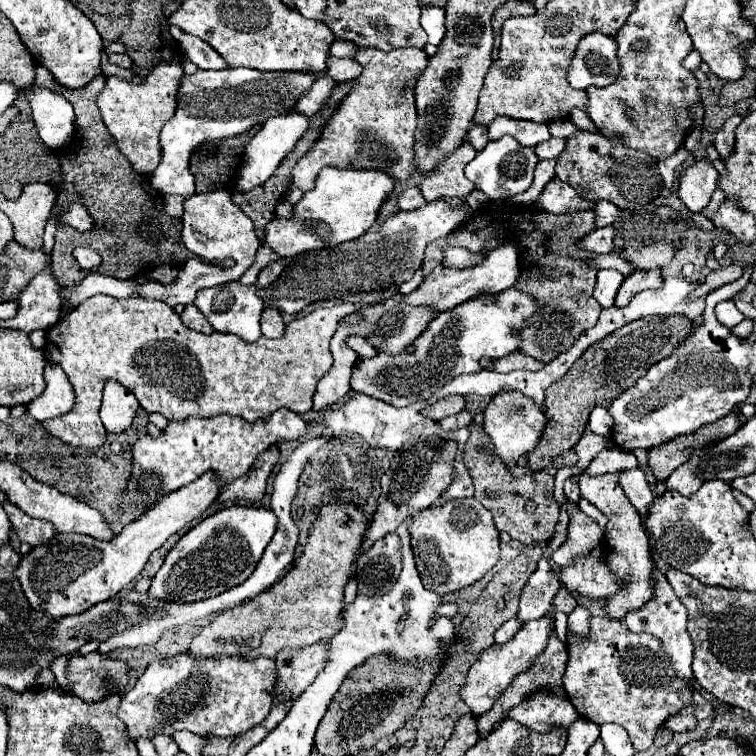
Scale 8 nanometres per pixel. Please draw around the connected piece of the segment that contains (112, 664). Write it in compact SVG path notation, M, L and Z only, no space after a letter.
M101 653L71 657L65 673L73 695L81 697L87 703L123 693L127 685L127 665L123 661L109 659Z

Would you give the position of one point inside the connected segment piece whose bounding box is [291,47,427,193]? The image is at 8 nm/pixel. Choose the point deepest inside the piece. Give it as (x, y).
(373, 128)

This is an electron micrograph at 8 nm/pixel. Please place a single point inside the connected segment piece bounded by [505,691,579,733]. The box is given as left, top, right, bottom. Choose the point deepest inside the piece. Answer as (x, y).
(539, 712)

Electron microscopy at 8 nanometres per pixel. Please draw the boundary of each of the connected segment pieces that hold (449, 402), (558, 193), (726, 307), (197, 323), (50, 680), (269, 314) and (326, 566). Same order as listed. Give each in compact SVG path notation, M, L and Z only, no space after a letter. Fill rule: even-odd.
M453 395L453 397L443 397L437 403L425 407L423 409L423 415L437 421L437 419L443 419L443 417L449 417L449 415L459 413L463 407L465 407L465 397Z
M557 177L545 185L543 193L533 203L533 209L543 209L543 213L555 213L555 215L575 213L575 211L593 209L593 207L595 207L593 201L579 197L571 185L559 181Z
M727 299L727 301L723 301L723 303L717 303L717 307L715 307L715 313L717 313L717 319L725 325L725 327L735 327L737 323L741 323L745 317L737 311L737 307L735 307L735 299Z
M187 305L187 307L185 307L185 311L181 313L181 321L183 321L187 327L195 329L195 331L201 331L201 333L213 333L211 325L205 321L203 313L199 313L199 309L197 309L195 305Z
M41 669L41 671L37 673L37 683L39 683L39 685L45 685L45 687L55 685L55 689L59 689L61 693L65 693L65 691L59 687L59 683L57 683L57 679L55 679L55 675L53 675L51 669Z
M273 307L263 309L261 333L269 339L277 339L277 337L283 335L283 331L285 331L285 323L283 323L283 317L281 317L279 309L273 309Z
M343 503L323 505L309 529L303 555L295 561L287 575L255 599L249 599L243 605L223 611L219 617L215 617L215 621L191 641L189 653L193 657L241 655L247 661L259 655L275 659L285 647L307 647L333 637L343 627L343 621L339 619L343 609L343 587L353 571L365 529L367 519L357 507ZM253 635L261 635L259 647L243 649L239 643L235 643L237 637L249 639Z

